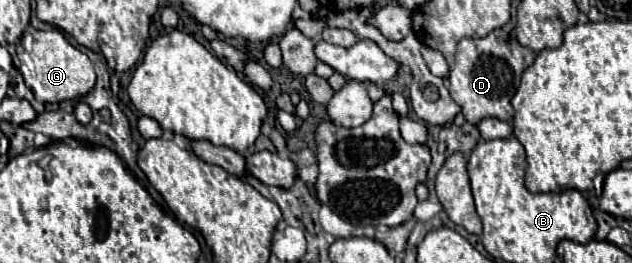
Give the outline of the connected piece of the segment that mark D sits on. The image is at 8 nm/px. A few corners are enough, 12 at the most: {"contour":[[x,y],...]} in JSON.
{"contour":[[503,30],[457,44],[449,92],[469,124],[513,120],[535,52]]}

